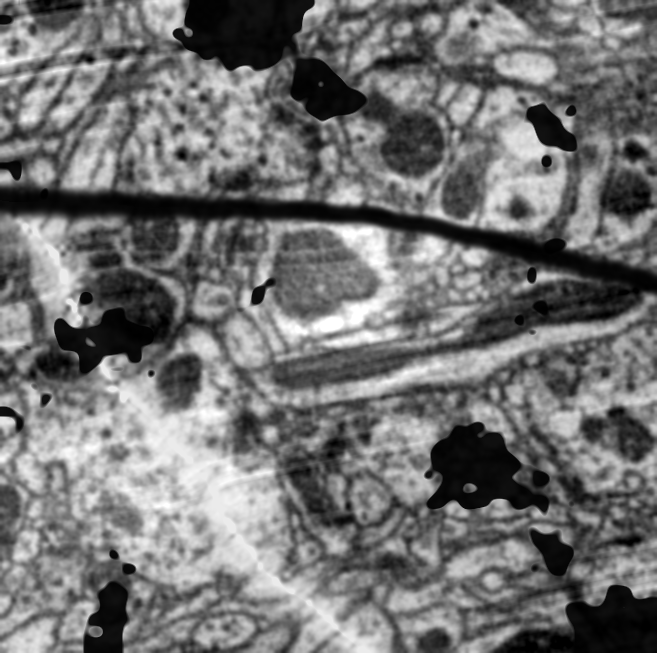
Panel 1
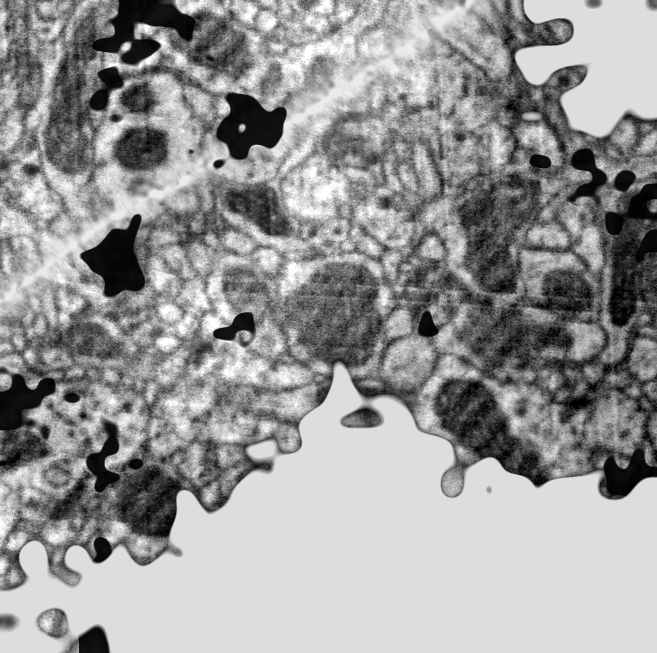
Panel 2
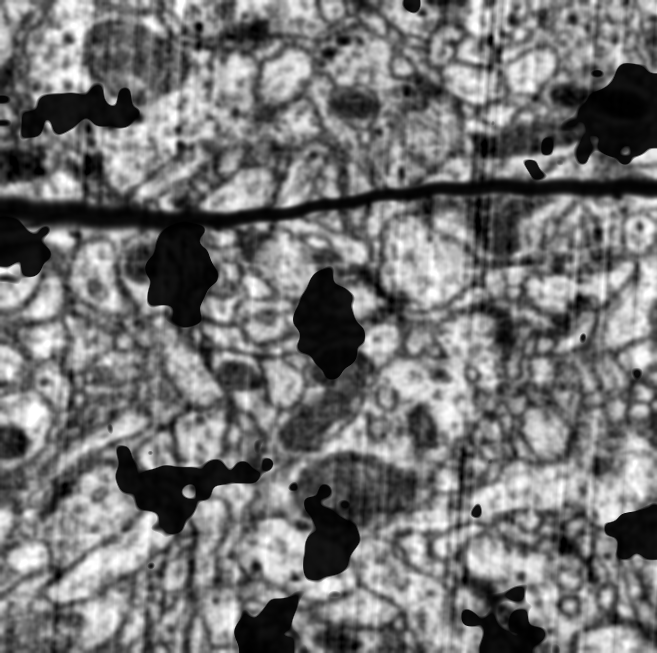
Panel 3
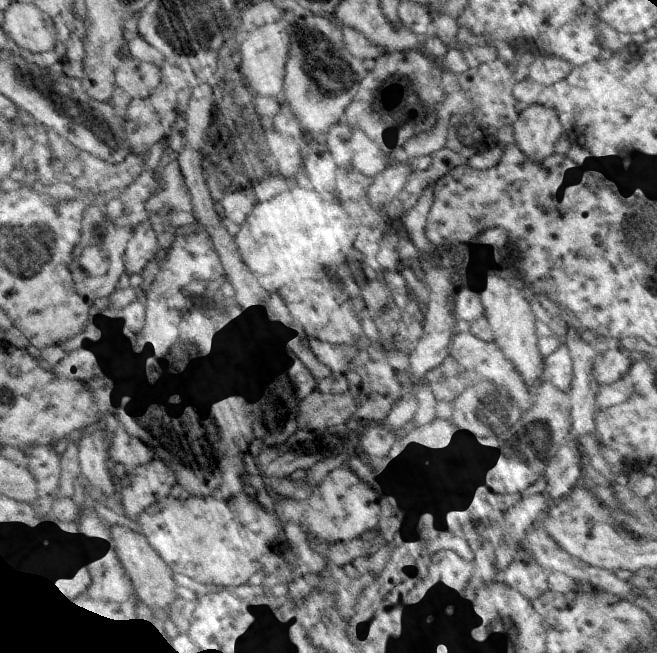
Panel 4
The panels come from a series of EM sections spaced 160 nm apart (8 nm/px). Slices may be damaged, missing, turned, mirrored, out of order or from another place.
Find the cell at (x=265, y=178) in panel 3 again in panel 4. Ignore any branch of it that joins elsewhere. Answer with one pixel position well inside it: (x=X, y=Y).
(x=508, y=312)

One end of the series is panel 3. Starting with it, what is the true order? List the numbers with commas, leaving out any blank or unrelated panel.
3, 4, 1, 2

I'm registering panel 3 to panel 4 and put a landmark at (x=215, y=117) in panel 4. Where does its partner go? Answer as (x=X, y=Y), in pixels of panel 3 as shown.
(x=550, y=222)

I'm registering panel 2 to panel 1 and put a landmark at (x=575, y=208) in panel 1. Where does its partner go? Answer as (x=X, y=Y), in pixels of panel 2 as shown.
(x=81, y=187)

